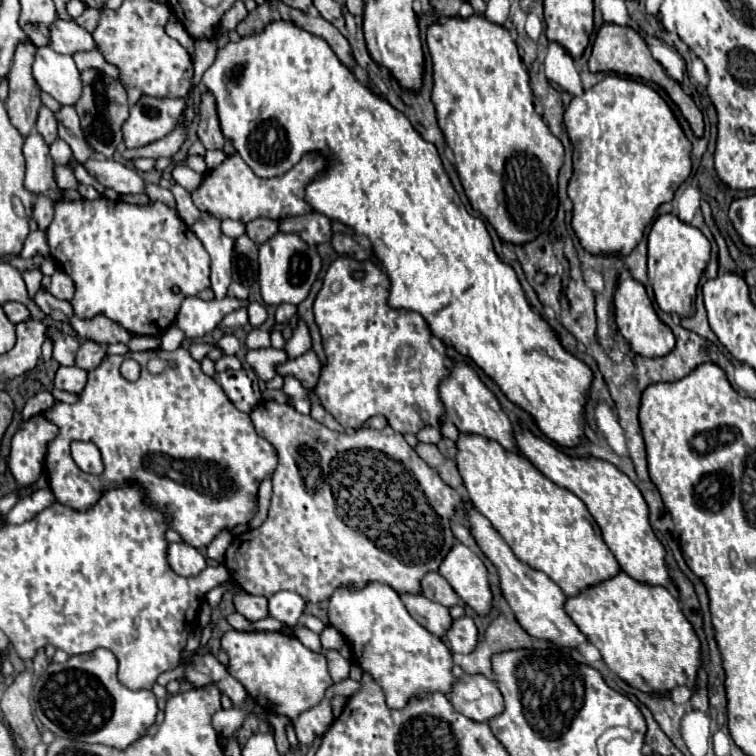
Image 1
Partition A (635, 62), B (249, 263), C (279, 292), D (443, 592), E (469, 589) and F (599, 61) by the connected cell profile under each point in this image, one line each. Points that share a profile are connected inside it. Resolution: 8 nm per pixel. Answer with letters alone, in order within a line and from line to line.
A F
B
C
D
E

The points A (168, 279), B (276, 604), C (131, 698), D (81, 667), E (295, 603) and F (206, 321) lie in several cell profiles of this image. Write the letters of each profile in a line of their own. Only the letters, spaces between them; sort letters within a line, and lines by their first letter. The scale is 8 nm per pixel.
A
B E
C D
F

